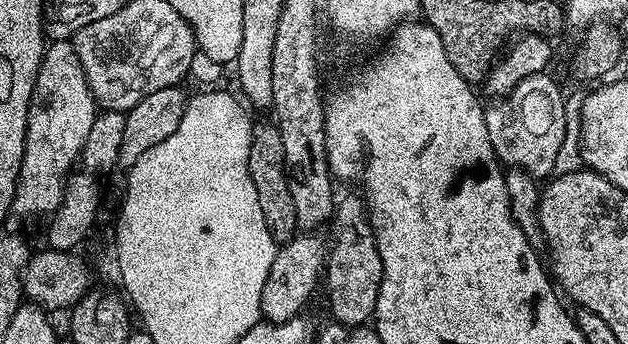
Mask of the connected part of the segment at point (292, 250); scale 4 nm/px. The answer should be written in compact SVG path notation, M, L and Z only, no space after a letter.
M310 231L295 235L291 241L279 244L276 259L272 259L272 271L268 271L268 280L264 282L263 318L274 323L284 323L299 316L305 310L302 308L309 303L314 288L317 285L319 288L327 256L327 242L322 242L318 235Z

